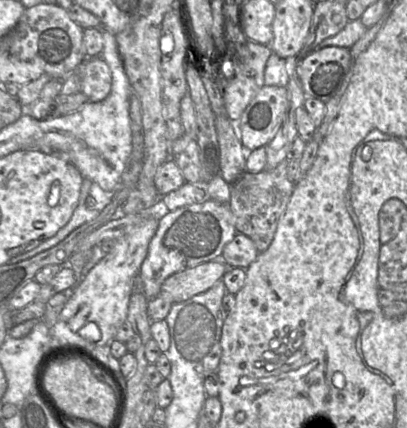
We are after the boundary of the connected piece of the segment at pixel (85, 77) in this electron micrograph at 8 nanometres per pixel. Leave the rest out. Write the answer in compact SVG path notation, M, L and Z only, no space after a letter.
M102 57L87 58L75 72L80 76L81 92L90 102L101 102L109 96L112 75Z

